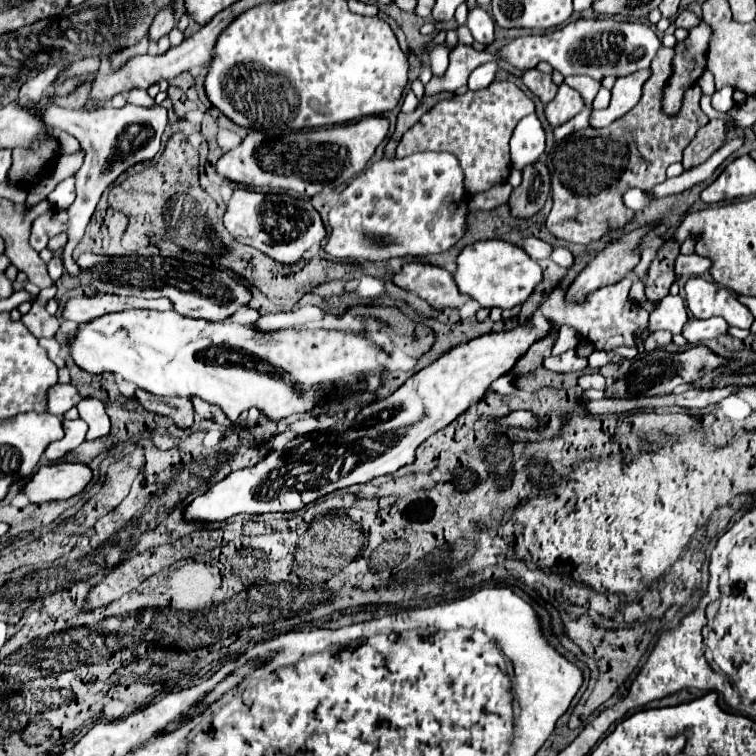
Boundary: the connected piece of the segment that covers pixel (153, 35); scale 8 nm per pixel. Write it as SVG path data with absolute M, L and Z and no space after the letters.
M161 9L161 11L157 13L157 17L153 19L153 23L151 23L151 29L149 29L149 39L151 39L151 41L159 41L161 37L169 35L173 27L175 27L173 13L171 13L169 9Z

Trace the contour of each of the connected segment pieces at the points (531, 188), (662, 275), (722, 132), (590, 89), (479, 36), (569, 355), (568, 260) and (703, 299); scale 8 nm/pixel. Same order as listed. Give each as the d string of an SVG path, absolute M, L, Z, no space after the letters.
M535 163L523 169L523 183L513 189L509 197L509 207L511 215L519 219L533 217L539 213L549 199L551 191L551 181L549 181L549 171L545 163Z
M669 241L669 245L665 245L659 253L661 255L657 255L649 267L649 277L645 281L645 295L649 301L663 299L669 293L675 277L675 259L679 257L679 245L673 245Z
M711 119L705 127L701 127L695 135L695 139L689 143L689 147L683 153L683 167L693 169L701 163L705 163L727 139L725 121Z
M569 75L569 77L565 77L565 83L583 95L587 107L591 107L591 101L595 99L595 95L601 87L601 81L593 81L593 77L585 77L585 75Z
M481 7L469 11L467 27L471 29L475 41L479 41L479 43L483 43L483 45L491 45L491 43L495 41L495 35L493 35L495 21L493 21L493 19L487 15L487 11L483 11Z
M571 349L559 357L553 357L553 355L547 357L543 361L543 365L545 365L545 369L555 371L555 373L575 373L575 371L583 371L587 367L587 359L577 357L575 351Z
M555 247L555 251L553 251L553 261L555 263L559 263L561 267L573 267L573 263L575 263L575 257L573 257L573 253L569 251L569 249L565 249L565 247Z
M691 277L685 283L685 301L687 309L697 319L709 319L719 315L729 325L739 329L749 329L755 321L749 307L745 307L737 299L737 293L703 277Z

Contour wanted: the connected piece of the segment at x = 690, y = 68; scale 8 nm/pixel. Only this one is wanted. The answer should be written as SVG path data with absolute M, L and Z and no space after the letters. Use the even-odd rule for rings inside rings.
M701 21L697 27L689 29L687 39L677 41L675 45L675 57L673 57L673 73L663 89L661 99L661 111L667 117L675 117L683 105L685 89L695 85L699 77L707 69L707 53L709 53L709 41L711 33L709 25Z

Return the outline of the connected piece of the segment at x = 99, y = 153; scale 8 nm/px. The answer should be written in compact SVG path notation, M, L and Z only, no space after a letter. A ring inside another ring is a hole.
M17 101L21 105L27 105L27 109L33 109L37 117L41 117L41 123L53 129L65 129L69 135L77 137L81 147L85 149L85 163L83 167L75 173L77 179L77 199L73 205L67 209L69 215L69 241L63 247L63 267L69 273L69 261L73 261L71 253L73 247L79 245L79 241L85 235L87 223L95 211L95 205L105 191L107 185L111 185L125 169L129 169L135 163L149 161L157 155L159 151L159 139L167 127L167 109L163 105L153 105L153 107L139 107L139 105L123 105L121 109L115 107L101 107L95 111L71 111L55 105L37 105L33 101Z

